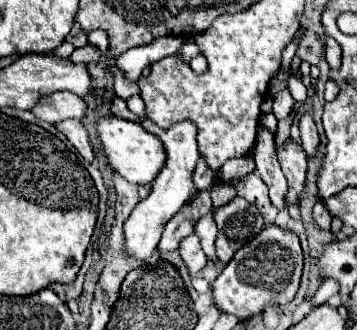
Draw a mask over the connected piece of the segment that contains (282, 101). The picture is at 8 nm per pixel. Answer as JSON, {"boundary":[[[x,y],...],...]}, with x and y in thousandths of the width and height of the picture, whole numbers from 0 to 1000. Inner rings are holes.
{"boundary":[[[798,267],[798,273],[787,273],[787,279],[765,297],[765,345],[770,345],[776,358],[798,358],[798,352],[810,352],[815,327],[821,327],[821,291],[815,291],[815,279]]]}

